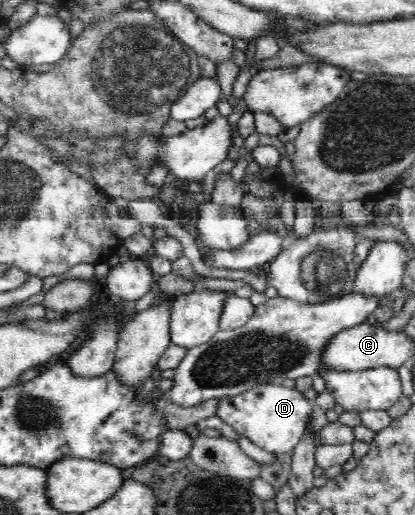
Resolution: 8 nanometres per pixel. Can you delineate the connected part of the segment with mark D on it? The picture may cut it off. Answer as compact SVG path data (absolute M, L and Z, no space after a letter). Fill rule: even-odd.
M258 384L235 396L217 398L215 416L230 425L236 434L248 438L272 455L285 453L302 439L312 415L313 401L293 384Z

